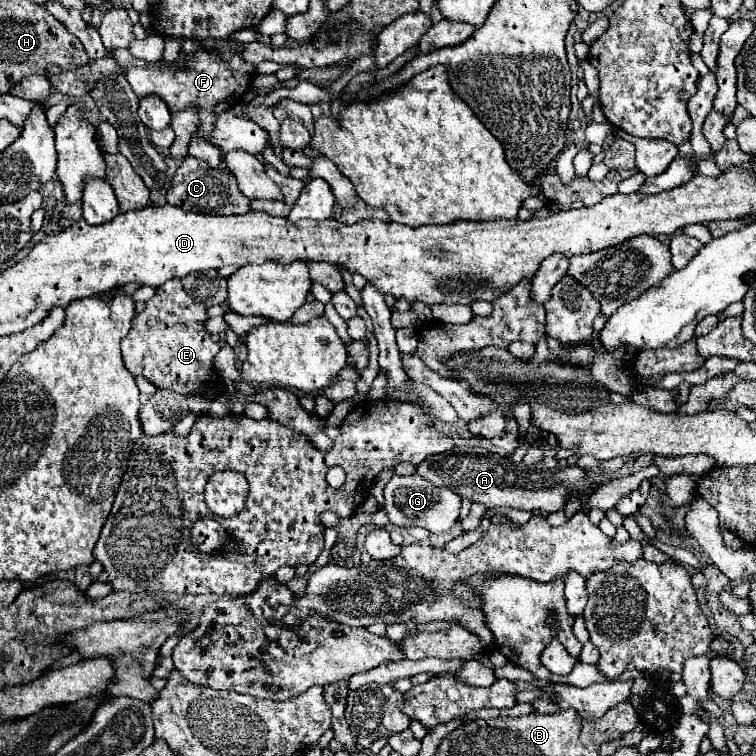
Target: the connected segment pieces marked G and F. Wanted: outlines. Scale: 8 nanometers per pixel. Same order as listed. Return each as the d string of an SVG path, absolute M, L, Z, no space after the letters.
M418 474L410 476L392 476L384 488L384 510L392 524L396 526L422 526L434 534L450 530L458 520L460 498L452 490L436 488Z
M236 42L236 44L228 44L224 48L216 48L216 50L200 48L198 56L188 62L188 68L152 66L150 62L142 62L142 60L134 58L130 54L130 50L118 50L118 54L114 54L116 62L120 62L120 66L126 66L126 70L128 70L126 80L130 82L130 86L138 98L158 96L168 104L172 114L180 112L180 110L188 110L188 108L198 110L200 128L196 130L196 136L190 142L188 154L192 158L206 162L212 170L216 170L220 166L222 150L218 150L218 146L214 146L208 138L214 132L214 124L216 124L220 110L226 110L228 106L234 106L238 102L238 96L230 90L230 86L252 86L252 78L256 74L254 66L250 66L250 64L242 62L242 58L238 58L238 54L236 54L238 46L240 44Z

